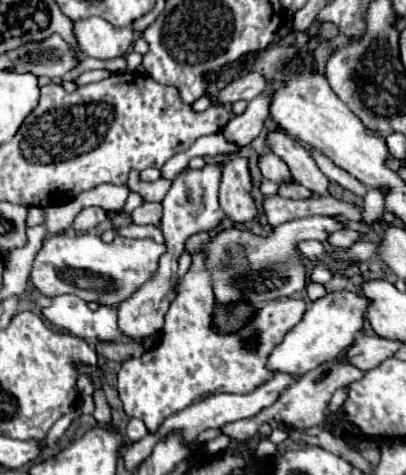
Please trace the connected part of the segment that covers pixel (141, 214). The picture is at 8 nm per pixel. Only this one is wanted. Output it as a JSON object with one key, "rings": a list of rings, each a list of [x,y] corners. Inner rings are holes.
{"rings":[[[143,203],[141,207],[137,207],[131,213],[131,223],[135,223],[135,225],[151,223],[157,227],[161,221],[161,211],[163,211],[163,207],[159,203]]]}

